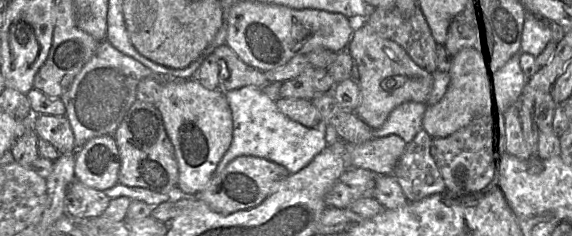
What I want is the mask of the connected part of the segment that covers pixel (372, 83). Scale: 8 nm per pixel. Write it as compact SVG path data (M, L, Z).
M366 23L355 24L346 49L359 74L360 102L355 114L370 128L380 128L392 110L402 103L427 104L432 90L432 75L415 64L397 43L380 36Z

